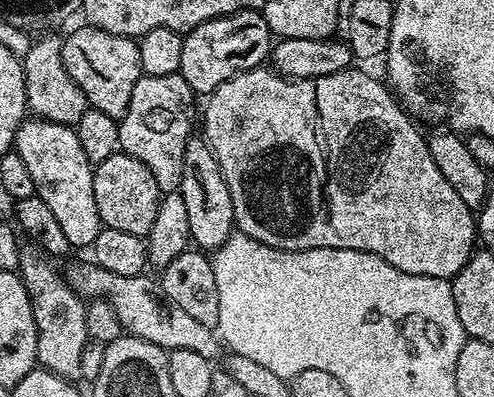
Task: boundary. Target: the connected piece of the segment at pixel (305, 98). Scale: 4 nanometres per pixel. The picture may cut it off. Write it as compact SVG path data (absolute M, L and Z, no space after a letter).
M261 65L255 70L246 70L218 86L206 99L207 107L202 107L202 137L206 138L225 184L229 184L229 196L233 200L236 227L242 233L253 236L278 250L312 250L313 248L345 248L357 252L376 254L381 260L393 264L401 272L434 278L455 277L477 250L477 218L467 207L456 189L445 180L437 161L433 160L427 147L424 131L418 130L416 119L412 118L399 104L399 99L382 81L378 82L371 74L362 74L356 68L348 68L333 76L320 78L282 78L274 69Z

